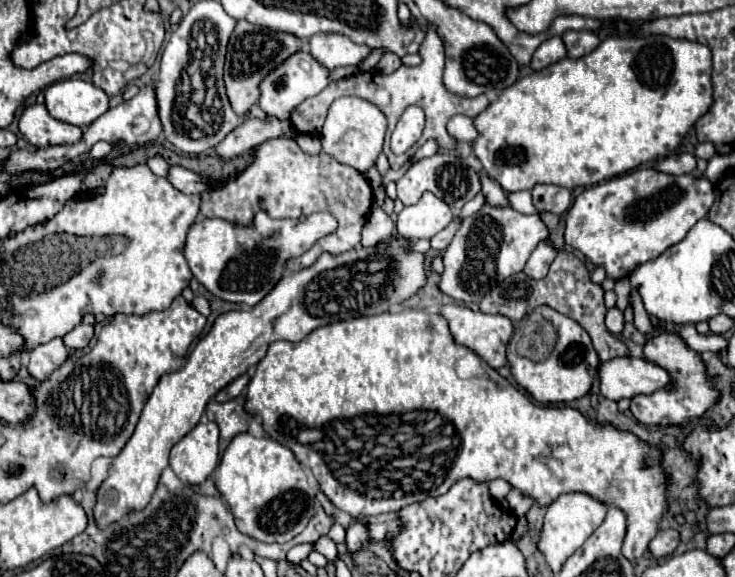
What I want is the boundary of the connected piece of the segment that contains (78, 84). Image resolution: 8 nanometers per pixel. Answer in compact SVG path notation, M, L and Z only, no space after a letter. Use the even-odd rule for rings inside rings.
M63 79L45 89L45 107L55 119L85 127L109 109L109 97L89 81Z

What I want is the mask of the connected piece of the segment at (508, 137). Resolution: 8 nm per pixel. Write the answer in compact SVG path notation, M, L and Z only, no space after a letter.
M649 35L649 37L607 37L593 53L571 59L565 57L563 61L557 61L555 65L549 65L541 71L535 71L531 75L525 75L515 81L515 85L507 87L497 101L493 101L485 111L481 111L475 119L473 125L477 129L477 137L471 143L475 157L481 161L487 177L497 181L505 191L523 191L523 189L533 189L539 183L553 183L561 185L567 189L575 187L589 187L595 183L601 183L605 179L611 179L615 175L623 175L633 171L635 167L643 163L651 163L659 157L667 157L687 135L687 131L695 125L695 121L711 107L711 49L707 45L701 45L697 41L687 41L687 39L671 39L667 35Z

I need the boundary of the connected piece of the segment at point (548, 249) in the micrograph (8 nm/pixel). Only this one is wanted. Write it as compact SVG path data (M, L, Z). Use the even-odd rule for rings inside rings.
M543 239L543 241L535 247L535 251L531 253L531 257L529 257L529 261L527 261L527 265L525 265L523 271L525 271L531 279L543 279L543 277L547 275L547 271L549 271L549 265L551 265L553 259L555 259L555 255L557 255L557 249L553 247L551 239Z

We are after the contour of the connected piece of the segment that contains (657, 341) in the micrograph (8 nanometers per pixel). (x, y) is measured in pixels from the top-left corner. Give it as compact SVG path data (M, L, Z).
M655 335L645 345L645 359L667 369L675 377L677 389L633 397L629 409L639 423L643 423L643 425L681 425L689 419L703 415L703 411L709 407L709 403L715 403L719 399L719 393L707 381L707 373L705 373L705 365L701 361L701 357L695 351L691 351L681 341L681 337L677 337L677 335Z

